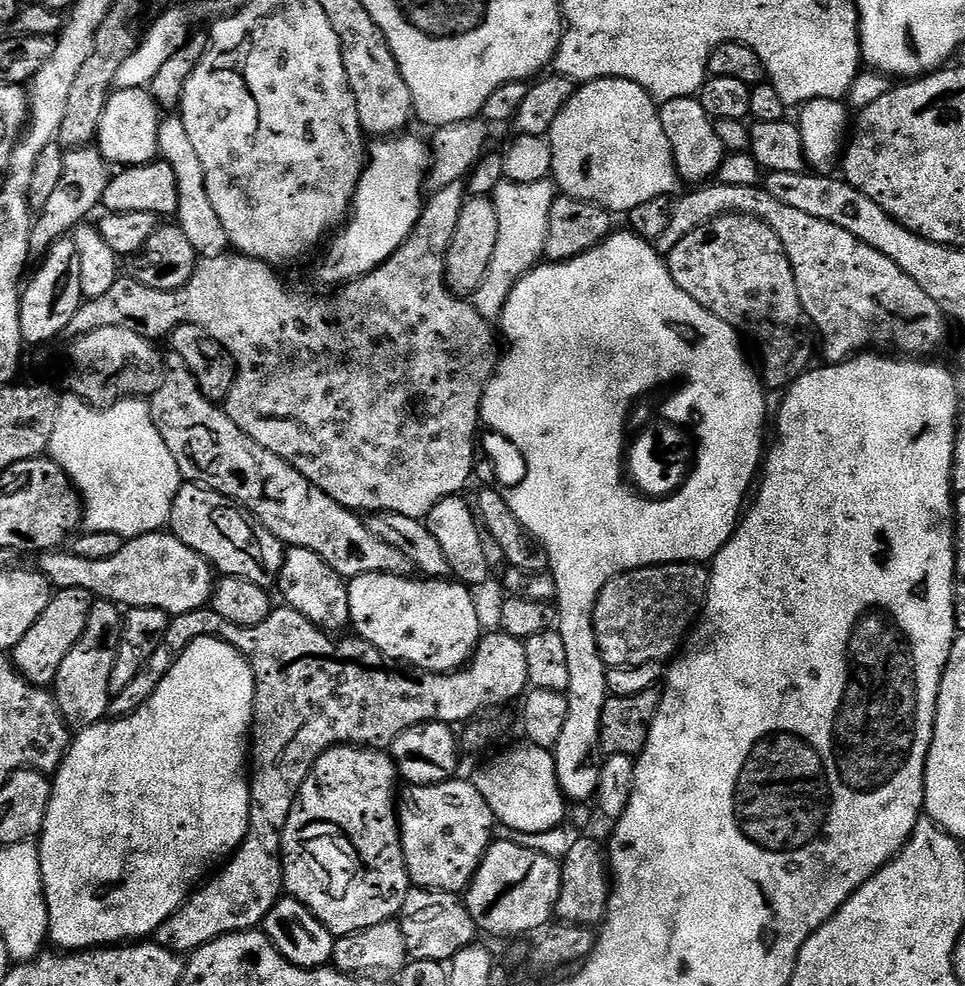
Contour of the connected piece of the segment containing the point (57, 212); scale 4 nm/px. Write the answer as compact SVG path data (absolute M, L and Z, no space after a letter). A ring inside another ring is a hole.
M99 147L73 148L65 151L62 162L62 179L46 206L39 209L38 215L32 222L30 234L30 253L33 257L43 258L55 246L57 240L65 239L75 232L79 224L85 223L86 218L97 207L104 203L106 186L110 179L110 165L100 153Z

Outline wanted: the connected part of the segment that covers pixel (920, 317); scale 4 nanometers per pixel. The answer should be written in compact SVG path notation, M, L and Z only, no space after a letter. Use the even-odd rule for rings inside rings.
M708 182L693 187L672 205L670 223L662 238L654 241L657 252L667 254L698 226L706 226L719 216L753 216L758 218L778 238L794 270L800 301L805 317L811 327L824 335L824 360L839 364L863 353L871 344L885 344L885 349L895 350L908 358L928 358L940 348L944 340L944 311L886 254L878 254L874 246L866 246L854 234L822 222L822 218L810 218L802 210L794 210L778 198L766 194L762 186L730 186L719 182Z

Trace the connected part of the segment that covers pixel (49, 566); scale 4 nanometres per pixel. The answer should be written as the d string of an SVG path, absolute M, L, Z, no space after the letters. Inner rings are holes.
M167 531L147 532L125 539L122 550L110 558L91 560L78 558L64 550L45 552L39 557L38 570L56 590L90 590L96 600L108 600L111 604L129 608L153 608L168 613L169 617L190 614L199 608L209 607L214 587L214 569L202 554L190 550L186 542Z

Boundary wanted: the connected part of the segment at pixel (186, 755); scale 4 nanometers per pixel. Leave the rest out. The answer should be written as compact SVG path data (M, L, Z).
M199 636L181 656L176 657L172 669L164 675L152 697L137 712L91 724L75 733L74 739L68 745L68 753L64 755L64 761L54 773L50 806L46 810L44 829L38 837L42 882L48 899L48 935L51 943L56 943L53 945L57 949L82 952L85 948L119 946L125 942L140 942L151 937L158 930L158 926L162 926L162 922L169 920L184 905L194 886L199 885L221 861L231 857L237 846L244 841L244 835L248 833L248 815L252 809L246 753L250 748L255 697L254 674L244 655L218 638Z

